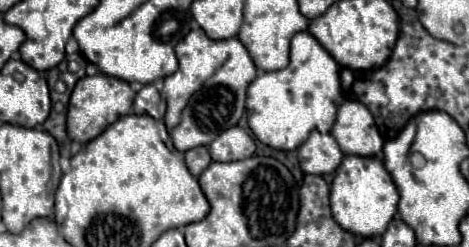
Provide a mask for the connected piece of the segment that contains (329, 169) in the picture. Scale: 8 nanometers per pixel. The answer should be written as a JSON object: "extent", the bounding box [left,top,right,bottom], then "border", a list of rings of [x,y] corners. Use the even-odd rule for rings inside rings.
{"extent":[298,130,344,174],"border":[[[314,130],[298,148],[298,162],[304,174],[332,174],[338,168],[342,156],[344,154],[332,134],[320,134],[318,130]]]}

